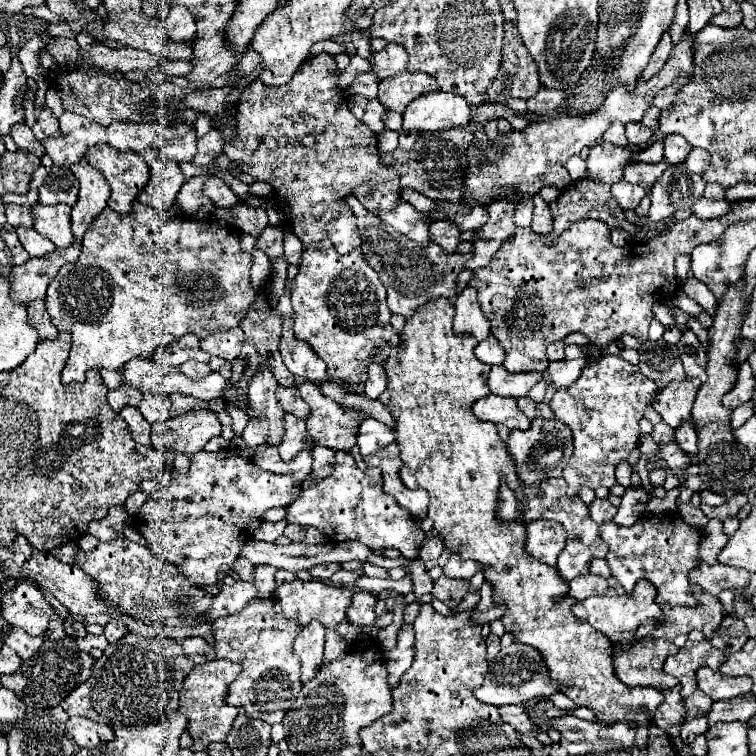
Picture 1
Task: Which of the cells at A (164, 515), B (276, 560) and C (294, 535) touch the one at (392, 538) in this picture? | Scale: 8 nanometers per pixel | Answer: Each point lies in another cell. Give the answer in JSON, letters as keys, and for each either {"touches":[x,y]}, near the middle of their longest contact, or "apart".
{"A":{"touches":[297,497]},"B":{"touches":[351,542]},"C":{"touches":[297,523]}}

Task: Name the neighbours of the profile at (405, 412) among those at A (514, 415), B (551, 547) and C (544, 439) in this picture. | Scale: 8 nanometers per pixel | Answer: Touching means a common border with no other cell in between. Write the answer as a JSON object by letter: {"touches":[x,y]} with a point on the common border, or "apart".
{"A":{"touches":[476,415]},"B":{"touches":[532,555]},"C":{"touches":[514,461]}}

